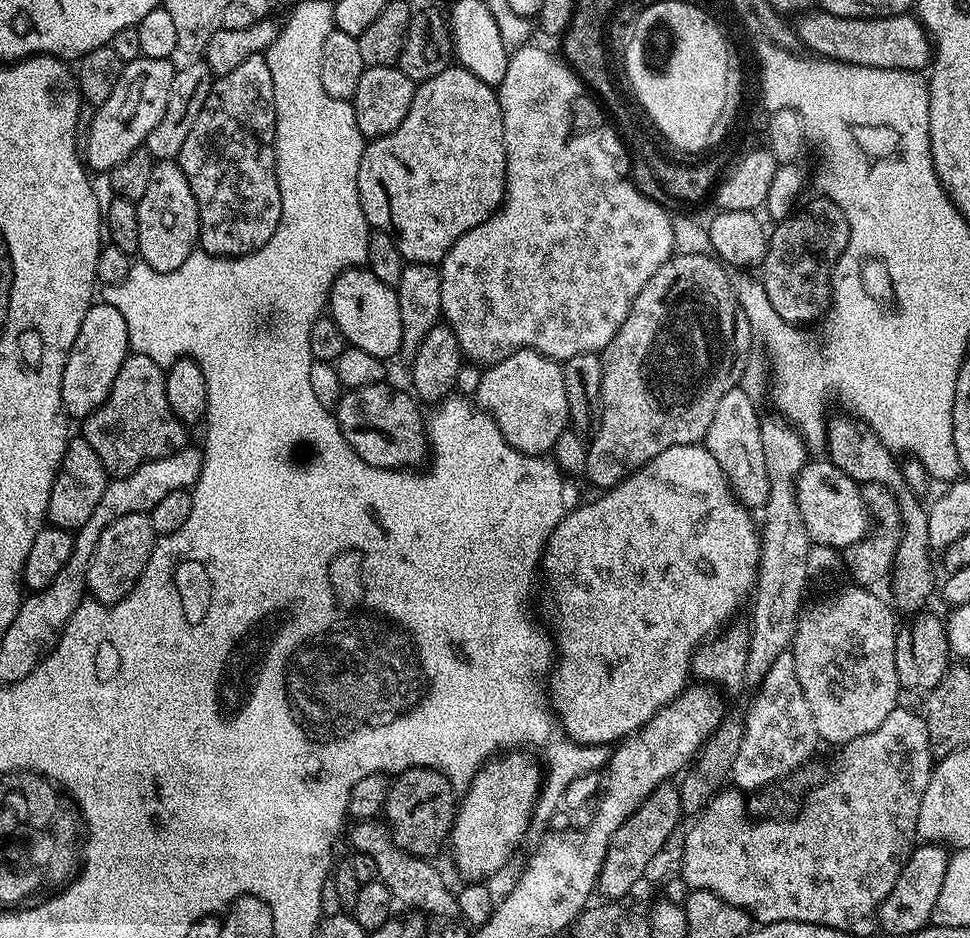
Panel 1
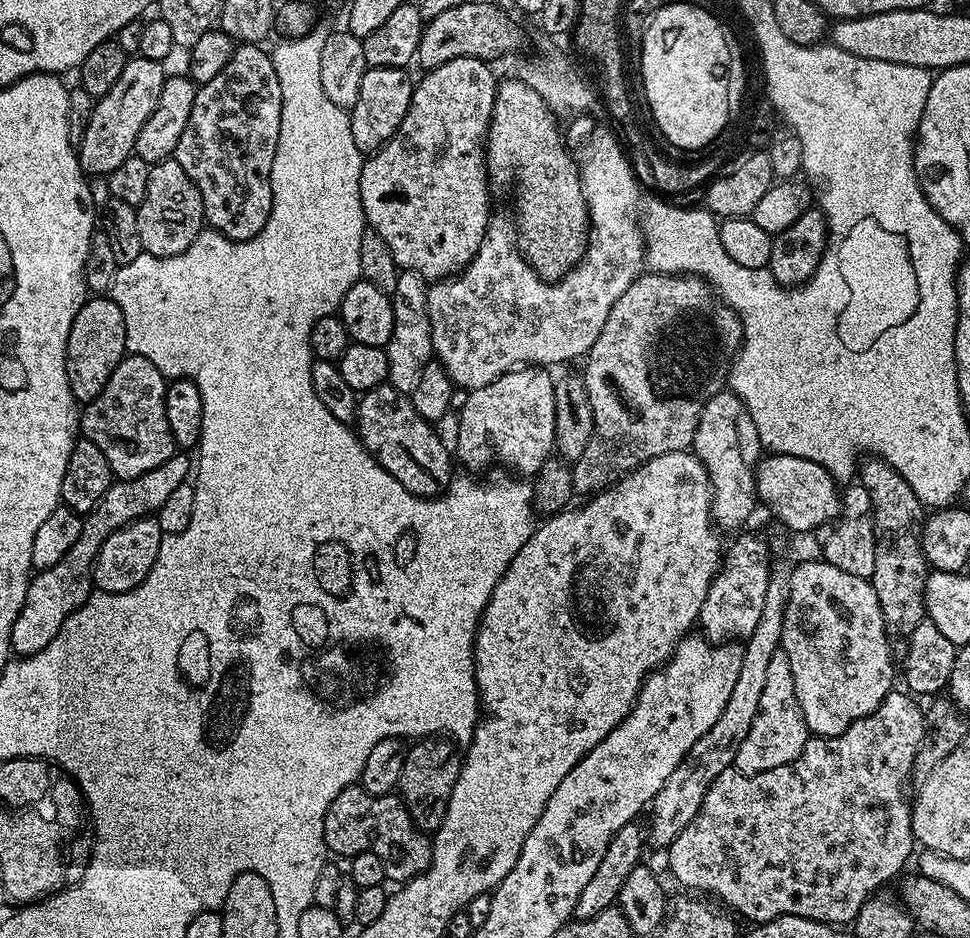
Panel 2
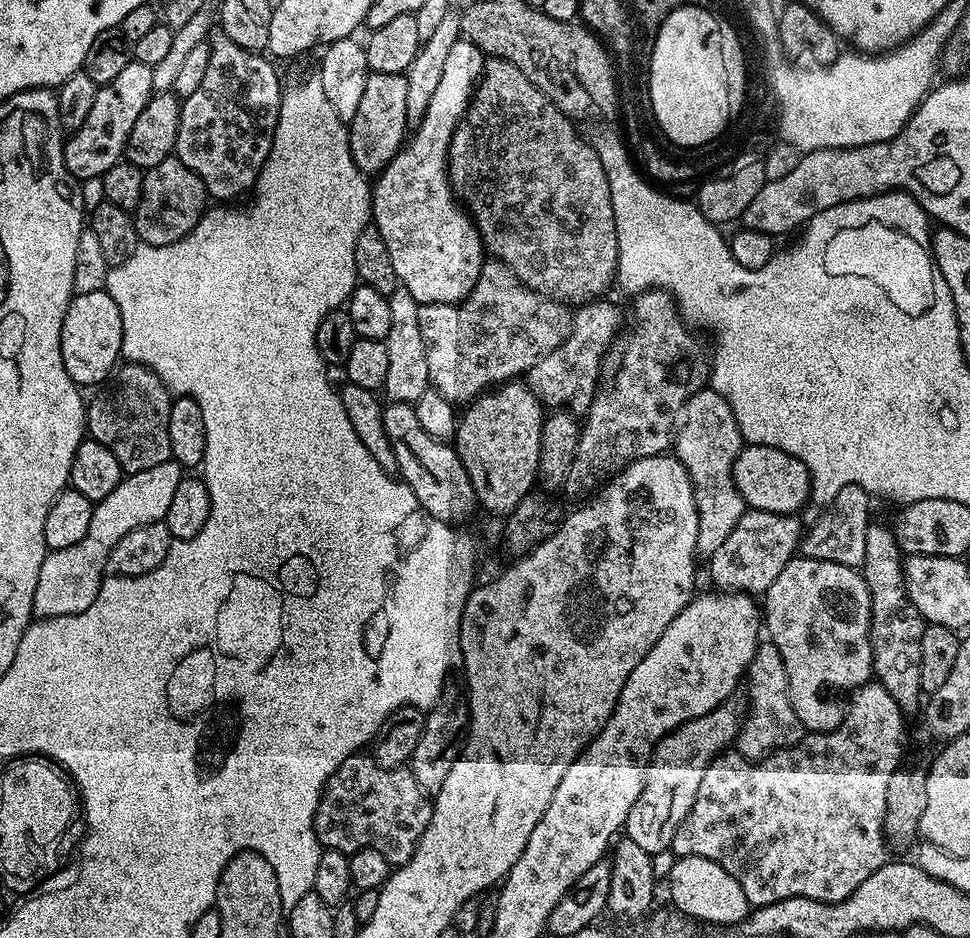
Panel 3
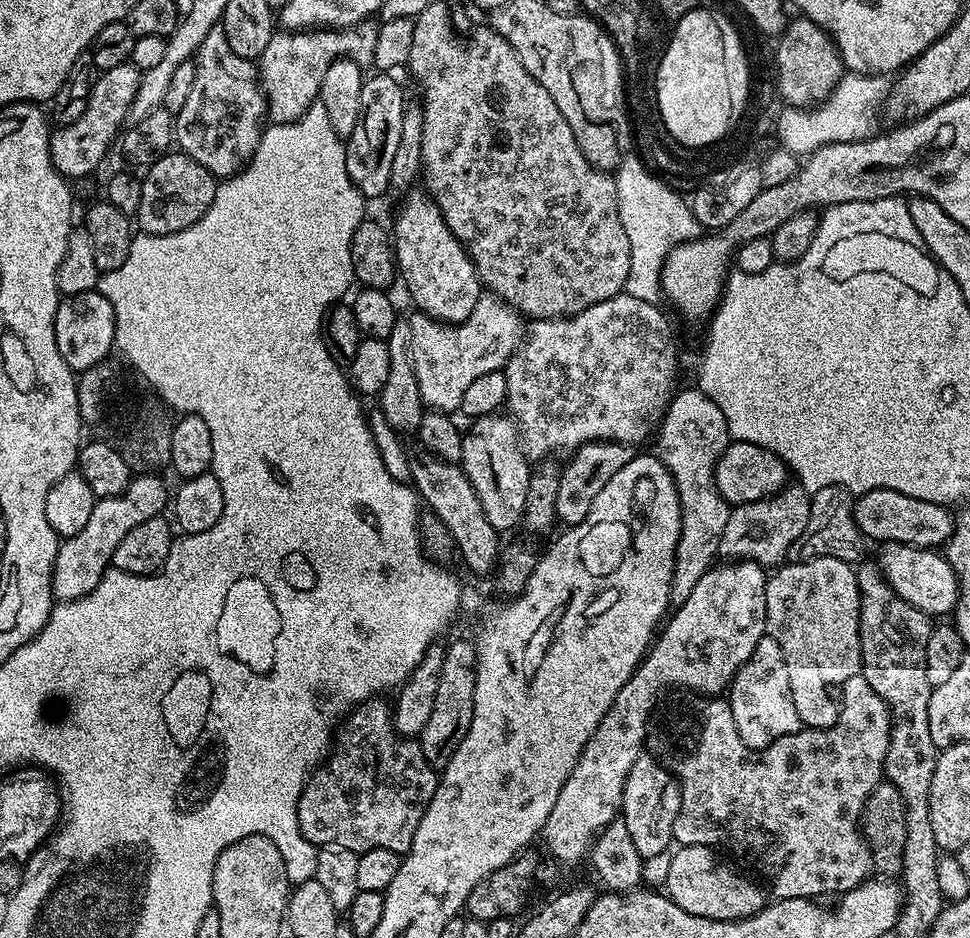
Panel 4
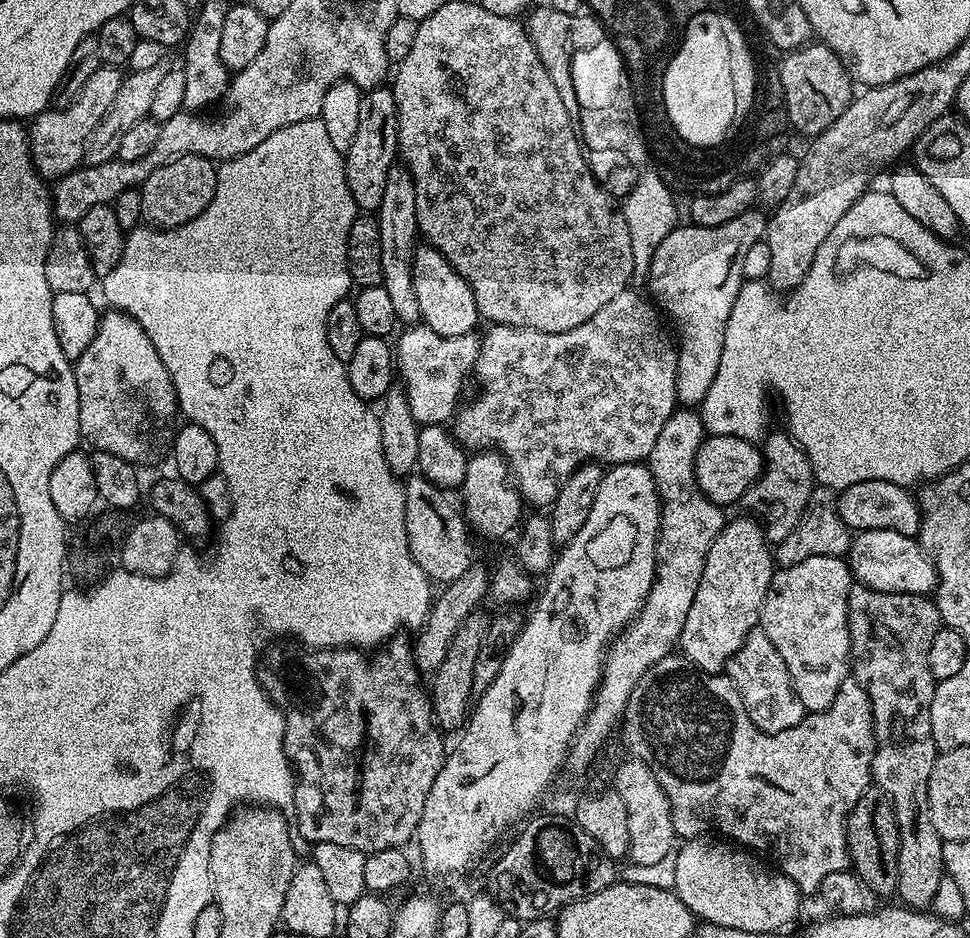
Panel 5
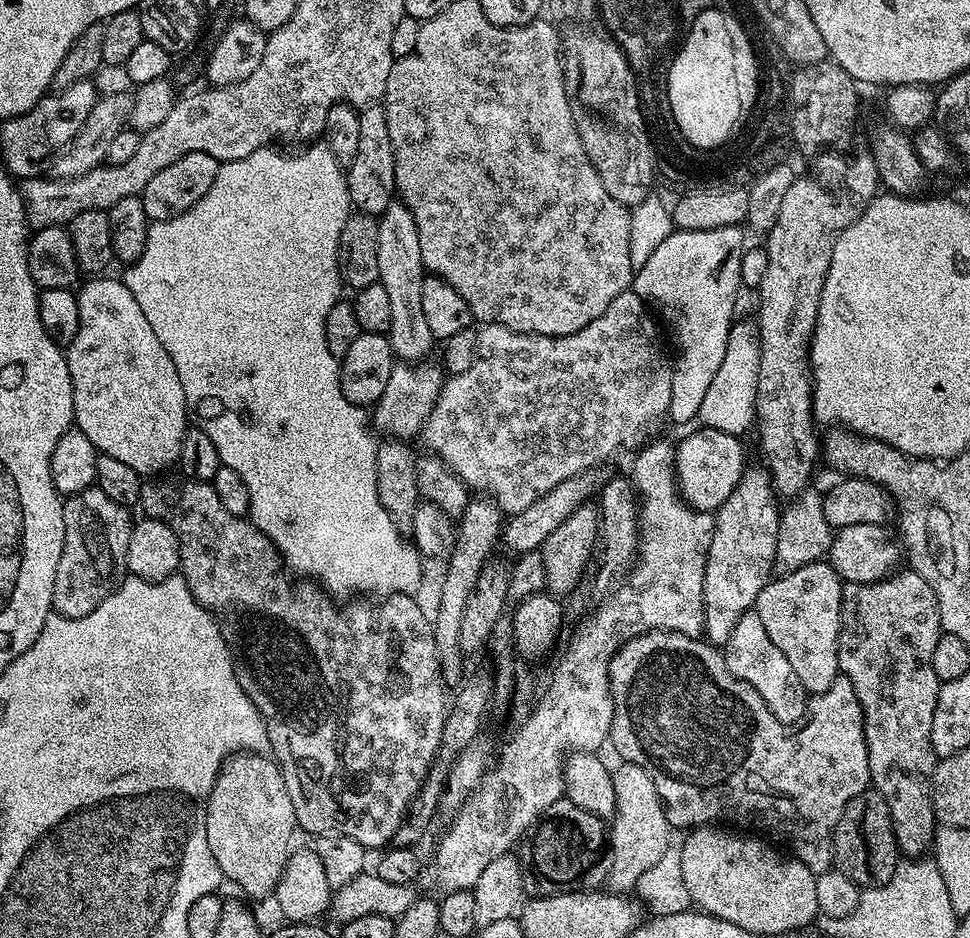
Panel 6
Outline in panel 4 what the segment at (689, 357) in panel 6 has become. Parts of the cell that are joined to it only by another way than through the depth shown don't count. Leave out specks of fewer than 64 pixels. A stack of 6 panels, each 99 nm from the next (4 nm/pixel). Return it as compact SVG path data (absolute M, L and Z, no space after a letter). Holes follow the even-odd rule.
M858 140L821 143L811 153L813 156L797 167L790 182L782 182L782 186L764 187L746 205L746 210L742 210L742 214L734 218L734 222L670 249L666 262L660 268L663 295L668 295L669 302L676 304L677 310L692 320L703 321L711 317L724 294L730 269L734 264L734 249L737 246L754 238L771 237L772 233L778 230L778 226L782 226L782 222L786 222L786 218L790 218L795 212L823 210L833 204L858 202L862 198L860 148L862 144Z

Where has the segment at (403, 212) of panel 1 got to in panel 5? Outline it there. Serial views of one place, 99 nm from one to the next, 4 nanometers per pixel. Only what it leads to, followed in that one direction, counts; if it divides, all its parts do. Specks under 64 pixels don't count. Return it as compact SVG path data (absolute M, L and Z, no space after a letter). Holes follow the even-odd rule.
M417 247L413 256L413 284L420 320L434 330L434 334L458 338L467 332L477 331L476 323L481 323L482 317L474 302L474 290L470 290L466 278L462 278L462 274L458 274L458 270L454 270L454 266L450 266L450 262L446 262L436 248Z

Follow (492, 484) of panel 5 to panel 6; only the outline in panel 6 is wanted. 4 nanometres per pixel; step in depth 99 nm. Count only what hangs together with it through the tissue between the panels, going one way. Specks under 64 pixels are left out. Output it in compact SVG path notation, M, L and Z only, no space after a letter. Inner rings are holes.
M472 498L469 499L468 505L466 506L466 510L462 513L461 516L458 517L458 524L460 524L460 529L456 532L456 538L454 536L454 545L451 547L450 555L447 557L447 566L448 569L446 570L446 578L445 582L443 583L443 593L442 593L442 602L439 607L438 611L438 618L432 626L432 633L434 634L434 638L436 639L436 658L440 664L440 675L442 677L443 683L445 685L456 686L459 685L462 677L465 675L466 669L464 669L464 664L460 659L462 659L462 653L460 651L460 631L462 630L462 610L466 610L466 602L470 597L472 597L472 590L475 588L476 583L478 582L478 578L480 577L480 573L484 571L486 565L489 563L488 555L491 554L492 551L495 550L496 544L498 548L498 541L501 539L502 536L502 529L506 523L505 517L502 515L500 508L497 504L495 504L491 499L488 498Z

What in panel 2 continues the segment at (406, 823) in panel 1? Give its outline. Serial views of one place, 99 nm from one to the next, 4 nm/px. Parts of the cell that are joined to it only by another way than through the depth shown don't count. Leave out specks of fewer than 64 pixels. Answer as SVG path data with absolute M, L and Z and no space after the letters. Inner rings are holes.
M420 738L413 748L404 753L404 765L400 771L399 795L408 807L412 823L425 834L435 833L442 826L442 818L446 818L446 810L450 806L450 794L454 790L454 782L460 777L457 745L448 738Z

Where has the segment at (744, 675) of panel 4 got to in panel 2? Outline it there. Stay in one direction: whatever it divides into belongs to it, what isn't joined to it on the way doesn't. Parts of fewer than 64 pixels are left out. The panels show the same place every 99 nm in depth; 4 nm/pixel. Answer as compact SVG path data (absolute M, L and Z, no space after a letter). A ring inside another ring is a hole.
M778 651L770 658L766 673L766 686L762 690L762 702L758 702L758 714L750 734L746 734L742 746L738 746L735 769L743 776L757 776L778 766L793 764L800 757L810 733L798 706L798 694L794 694L794 674L790 670L790 658Z

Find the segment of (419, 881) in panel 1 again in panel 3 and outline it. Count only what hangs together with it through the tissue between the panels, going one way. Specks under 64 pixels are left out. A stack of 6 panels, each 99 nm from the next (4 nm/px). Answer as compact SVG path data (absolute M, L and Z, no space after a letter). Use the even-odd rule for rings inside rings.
M357 754L346 758L326 782L316 811L316 836L325 849L351 854L363 848L373 848L386 858L388 865L399 866L412 860L414 850L432 820L433 807L429 793L416 781L411 767L379 768L371 755Z

